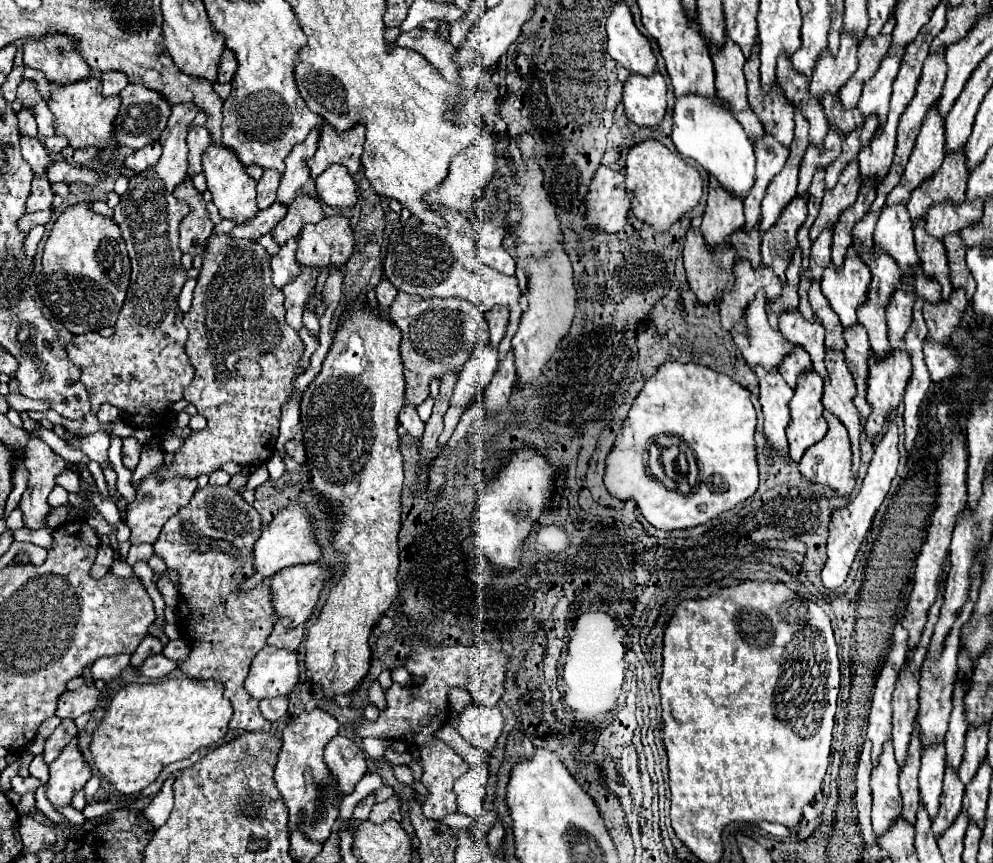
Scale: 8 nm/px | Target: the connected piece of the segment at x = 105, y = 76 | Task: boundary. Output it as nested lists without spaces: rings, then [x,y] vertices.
[[[120,71],[102,73],[100,81],[102,81],[102,93],[104,95],[118,95],[128,85],[126,75],[120,75]]]

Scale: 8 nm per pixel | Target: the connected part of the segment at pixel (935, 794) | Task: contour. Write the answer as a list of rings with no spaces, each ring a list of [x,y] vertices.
[[[944,741],[932,743],[922,751],[922,767],[920,767],[920,801],[926,805],[930,817],[938,813],[940,793],[942,793],[942,777],[946,769],[946,749]]]

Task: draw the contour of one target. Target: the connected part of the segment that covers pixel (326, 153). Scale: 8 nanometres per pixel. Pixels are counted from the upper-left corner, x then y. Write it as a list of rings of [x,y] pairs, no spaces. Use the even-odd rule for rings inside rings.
[[[330,125],[324,127],[324,135],[320,137],[320,147],[316,155],[308,161],[310,177],[316,179],[334,163],[344,165],[350,175],[356,175],[362,169],[360,163],[362,143],[364,143],[362,127],[352,127],[352,131],[346,131],[346,135],[340,135]]]

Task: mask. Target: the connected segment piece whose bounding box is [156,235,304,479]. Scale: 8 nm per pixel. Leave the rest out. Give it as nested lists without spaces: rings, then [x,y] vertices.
[[[212,235],[208,239],[208,251],[194,289],[194,301],[182,319],[188,329],[202,331],[202,337],[196,339],[194,335],[186,343],[186,353],[196,369],[196,375],[192,385],[184,389],[184,399],[188,399],[198,413],[206,417],[208,427],[194,431],[184,441],[182,449],[174,453],[174,463],[160,467],[156,475],[196,479],[200,475],[210,475],[226,461],[234,461],[242,467],[258,467],[272,457],[278,439],[280,409],[292,395],[292,383],[296,379],[294,367],[300,361],[304,343],[284,321],[284,293],[272,287],[270,273],[270,255],[260,243],[232,239],[228,235]]]

